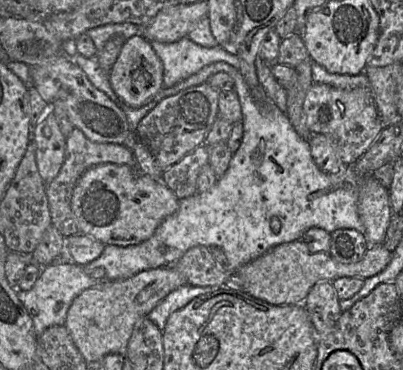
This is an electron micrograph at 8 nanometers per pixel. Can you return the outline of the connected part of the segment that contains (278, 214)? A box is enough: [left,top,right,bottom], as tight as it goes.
[71,53,365,280]

